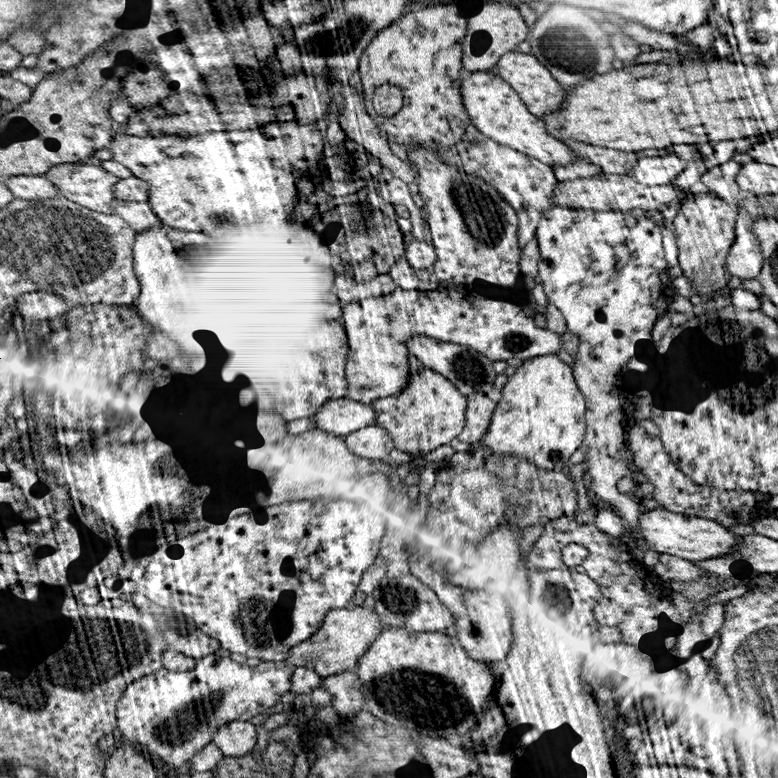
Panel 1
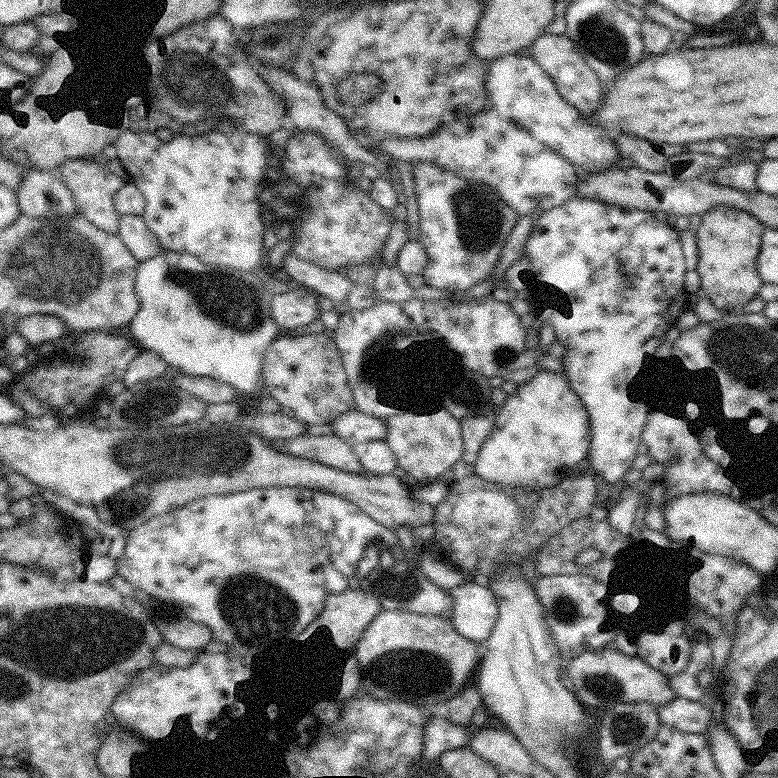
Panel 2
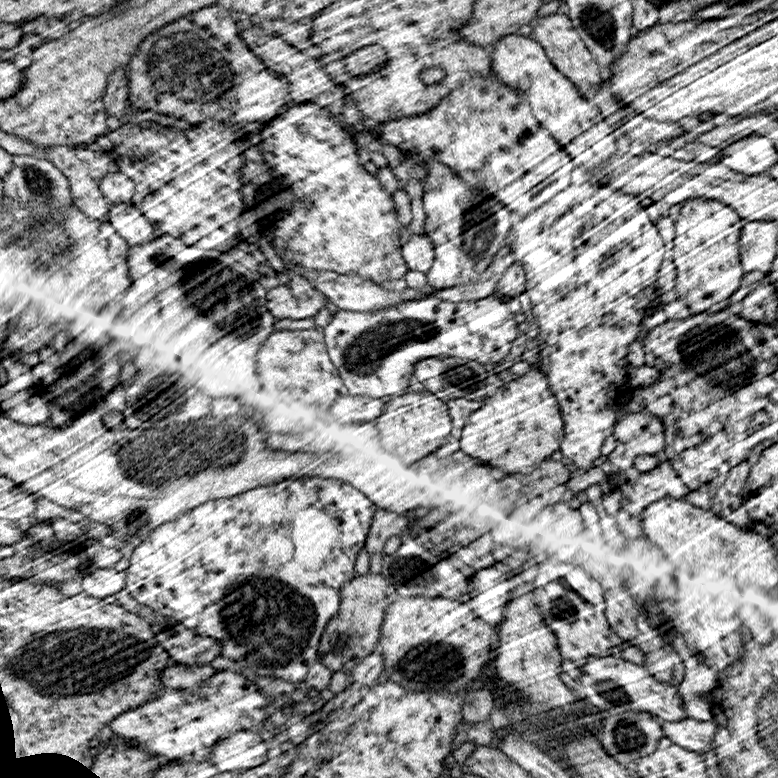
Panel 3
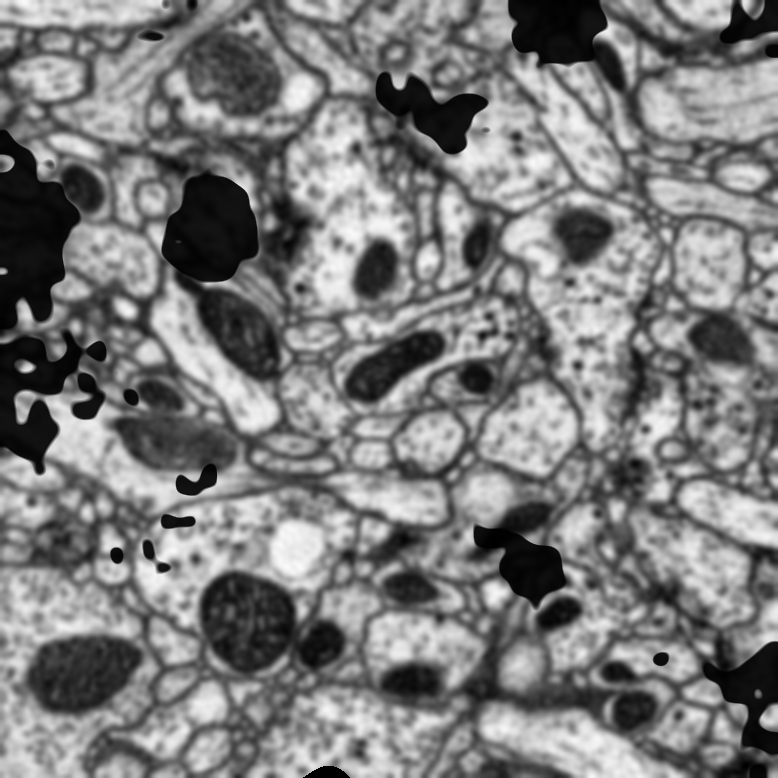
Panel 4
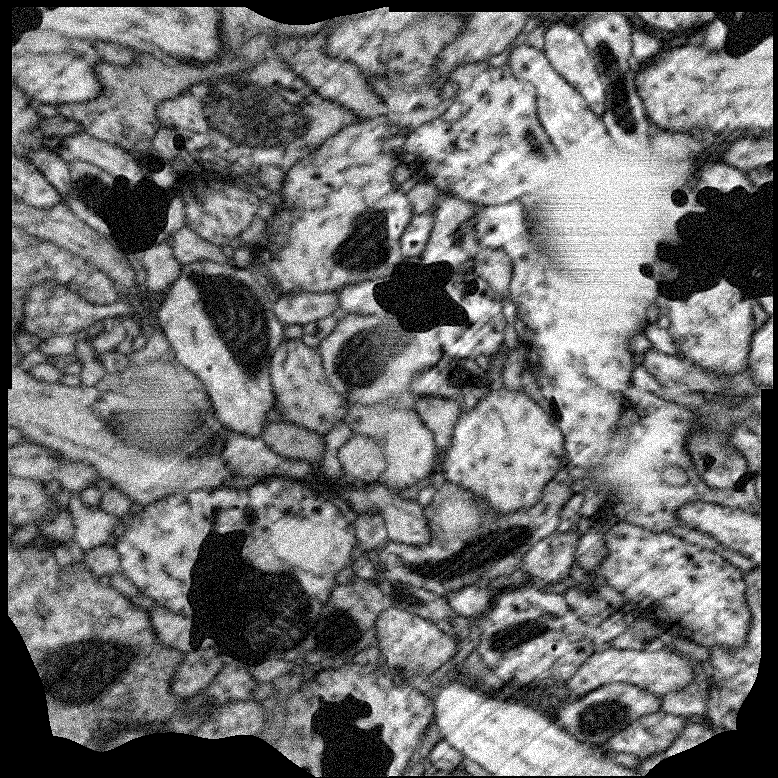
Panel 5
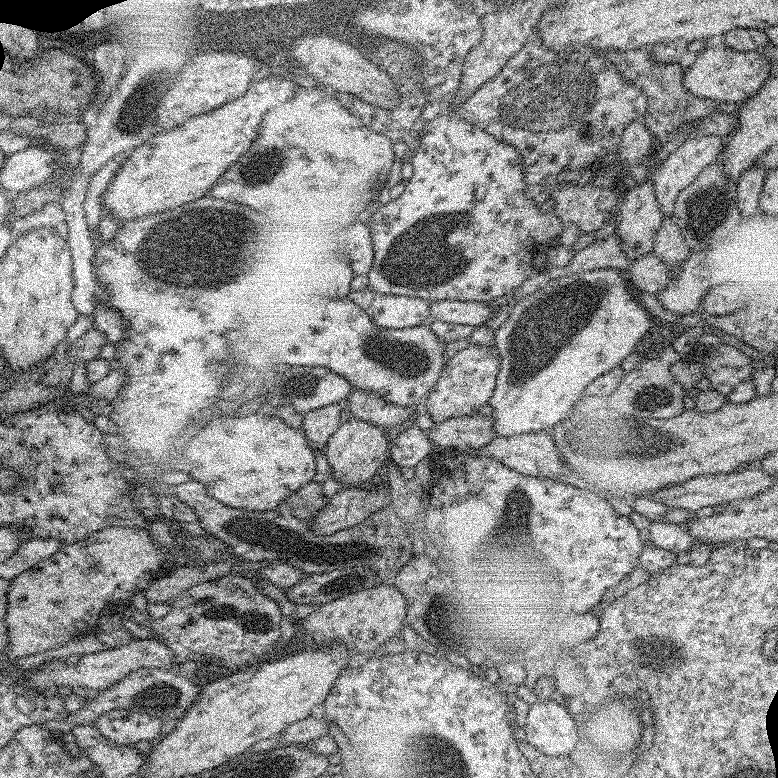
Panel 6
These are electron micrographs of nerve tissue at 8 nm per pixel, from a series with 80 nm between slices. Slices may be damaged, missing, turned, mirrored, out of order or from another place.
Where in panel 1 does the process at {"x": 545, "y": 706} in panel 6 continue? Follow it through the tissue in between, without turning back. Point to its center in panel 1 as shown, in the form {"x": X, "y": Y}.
{"x": 237, "y": 739}

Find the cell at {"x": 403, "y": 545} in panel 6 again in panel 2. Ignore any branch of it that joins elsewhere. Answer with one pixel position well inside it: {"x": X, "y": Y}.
{"x": 483, "y": 521}

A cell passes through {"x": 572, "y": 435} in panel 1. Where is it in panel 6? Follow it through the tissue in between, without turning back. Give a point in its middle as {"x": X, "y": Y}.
{"x": 253, "y": 464}

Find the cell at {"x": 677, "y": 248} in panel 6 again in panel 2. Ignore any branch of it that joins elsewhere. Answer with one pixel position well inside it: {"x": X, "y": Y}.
{"x": 93, "y": 187}

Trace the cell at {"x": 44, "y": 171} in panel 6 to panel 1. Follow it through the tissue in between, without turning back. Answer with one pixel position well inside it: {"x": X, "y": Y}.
{"x": 759, "y": 178}

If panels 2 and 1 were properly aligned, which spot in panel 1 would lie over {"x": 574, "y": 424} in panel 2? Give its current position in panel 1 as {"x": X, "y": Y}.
{"x": 568, "y": 417}

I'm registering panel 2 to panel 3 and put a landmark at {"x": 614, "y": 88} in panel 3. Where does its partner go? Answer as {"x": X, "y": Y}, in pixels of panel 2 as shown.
{"x": 624, "y": 110}

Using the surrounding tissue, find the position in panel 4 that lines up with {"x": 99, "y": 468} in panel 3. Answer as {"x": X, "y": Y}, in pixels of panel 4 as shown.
{"x": 111, "y": 442}

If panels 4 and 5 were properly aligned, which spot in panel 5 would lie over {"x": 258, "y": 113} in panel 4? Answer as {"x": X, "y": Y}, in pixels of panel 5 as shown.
{"x": 277, "y": 146}

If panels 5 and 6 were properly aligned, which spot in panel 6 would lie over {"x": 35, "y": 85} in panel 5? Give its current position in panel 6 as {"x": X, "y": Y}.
{"x": 752, "y": 83}

